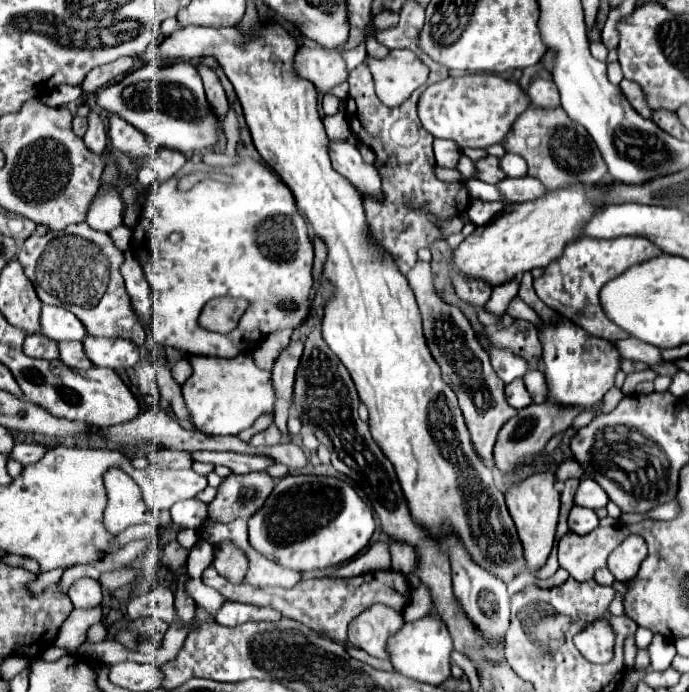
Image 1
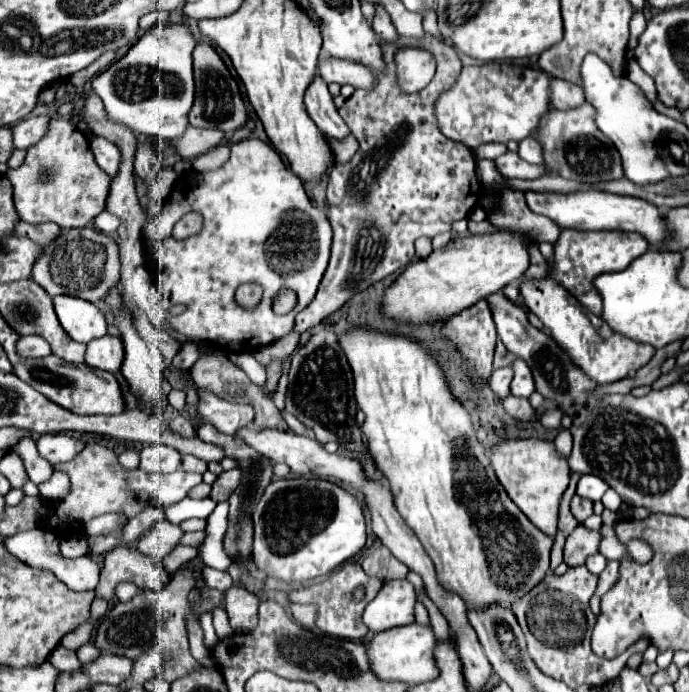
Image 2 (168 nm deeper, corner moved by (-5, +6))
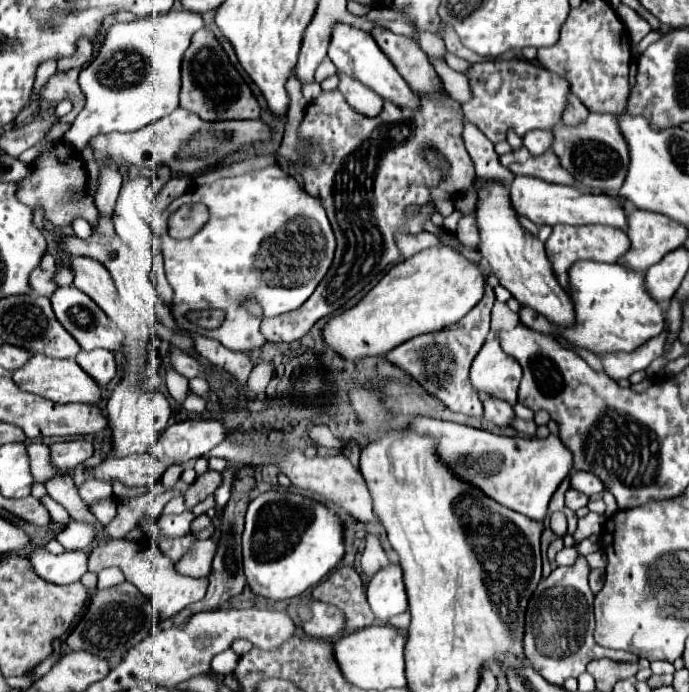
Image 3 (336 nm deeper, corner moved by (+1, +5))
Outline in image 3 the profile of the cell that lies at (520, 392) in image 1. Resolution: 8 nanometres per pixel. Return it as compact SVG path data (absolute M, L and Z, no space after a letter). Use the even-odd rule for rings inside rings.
M490 337L470 367L470 383L480 395L494 395L516 405L522 367L506 355L498 337Z

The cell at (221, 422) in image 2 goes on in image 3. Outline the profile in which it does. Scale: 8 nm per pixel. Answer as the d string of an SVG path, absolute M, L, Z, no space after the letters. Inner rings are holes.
M186 419L170 425L158 439L158 443L150 449L158 457L158 461L170 465L182 465L196 461L206 455L218 443L222 443L226 427L220 421L202 421L202 419Z

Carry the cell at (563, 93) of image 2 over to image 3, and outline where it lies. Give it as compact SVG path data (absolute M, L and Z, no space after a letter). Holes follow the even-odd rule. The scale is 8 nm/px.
M570 95L568 105L566 105L566 109L564 109L564 115L562 115L562 123L570 125L570 127L576 127L578 123L582 123L582 119L586 119L588 113L590 113L590 111L580 103L580 99L574 97L574 95Z

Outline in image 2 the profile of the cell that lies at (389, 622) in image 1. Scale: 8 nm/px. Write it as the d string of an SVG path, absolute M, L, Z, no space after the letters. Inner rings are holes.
M408 580L384 582L378 596L366 606L362 620L372 634L414 622L414 586Z

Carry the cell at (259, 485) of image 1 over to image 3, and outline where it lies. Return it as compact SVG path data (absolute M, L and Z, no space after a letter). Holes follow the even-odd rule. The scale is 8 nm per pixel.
M208 469L208 471L202 473L202 475L198 475L198 479L196 479L196 481L186 489L186 493L184 493L184 497L186 497L186 509L192 509L192 507L198 505L206 495L214 493L216 487L220 485L220 481L222 481L220 473L218 473L218 471L212 471L212 469Z

